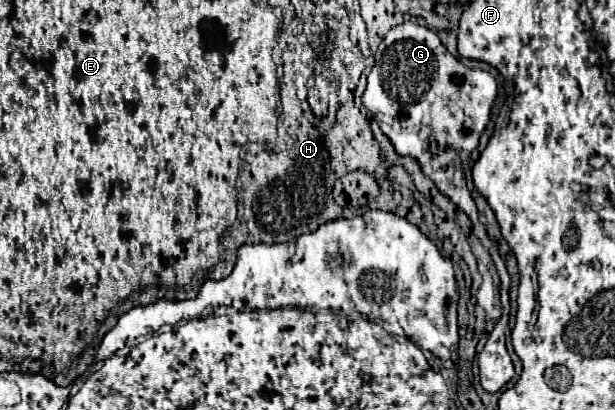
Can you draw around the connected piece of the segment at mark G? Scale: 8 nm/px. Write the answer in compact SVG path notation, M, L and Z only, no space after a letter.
M401 23L387 31L375 53L375 65L367 77L367 87L361 97L363 105L371 111L379 129L389 137L399 155L413 157L423 173L435 181L439 191L447 195L461 211L465 211L473 223L473 233L489 251L499 279L501 279L501 303L503 315L495 325L485 349L479 355L481 387L489 393L499 391L513 375L513 363L505 347L505 331L509 325L509 273L495 243L487 237L485 227L479 221L479 211L463 179L463 165L469 161L471 151L479 145L479 137L489 123L491 107L497 97L497 81L491 73L481 69L469 69L455 59L435 31L417 23Z

